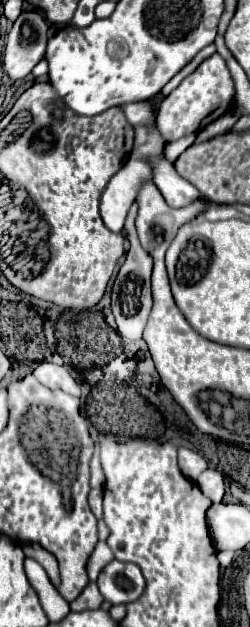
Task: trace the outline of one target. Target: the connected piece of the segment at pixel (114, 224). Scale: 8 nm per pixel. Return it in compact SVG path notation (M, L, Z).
M128 160L108 182L100 198L100 216L112 232L122 232L128 208L132 206L142 182L152 180L152 168L144 160Z

